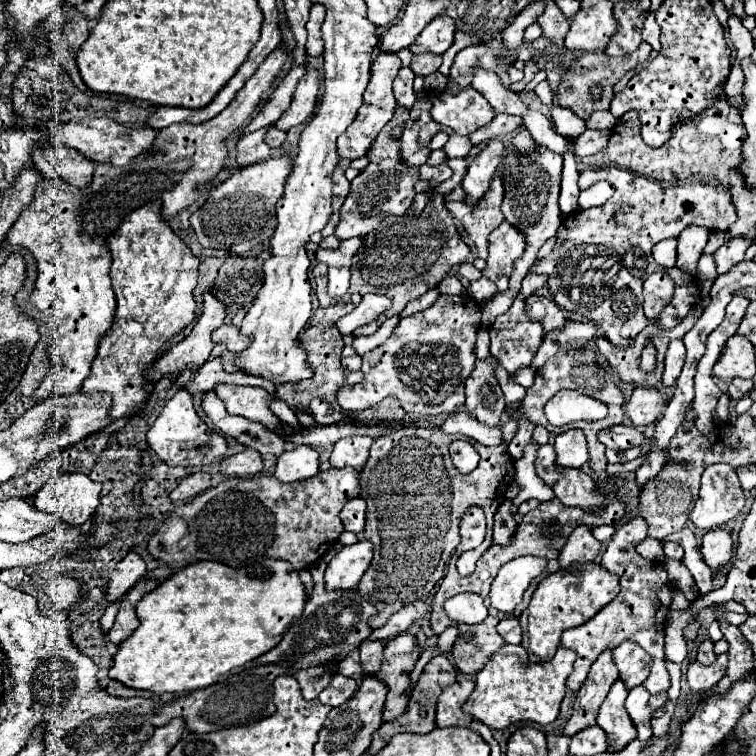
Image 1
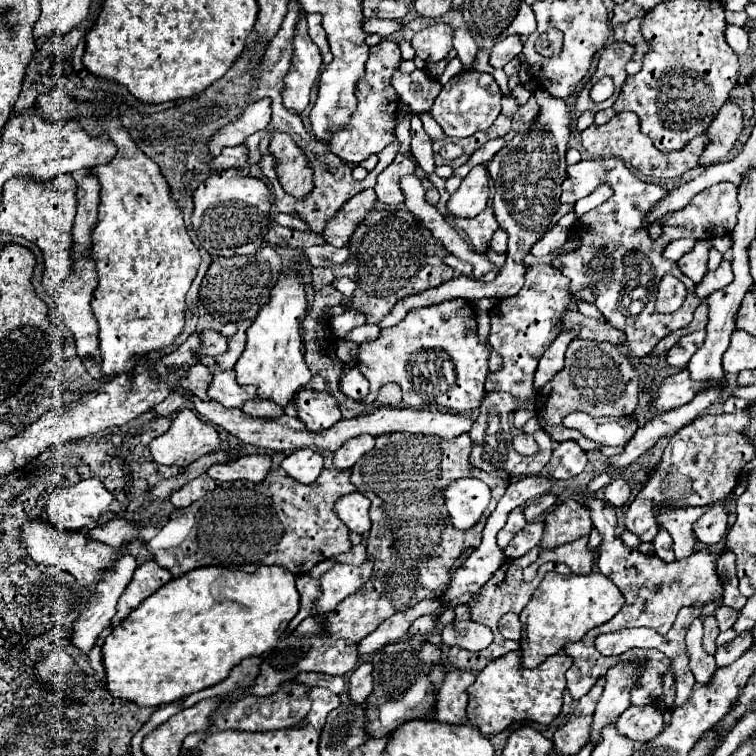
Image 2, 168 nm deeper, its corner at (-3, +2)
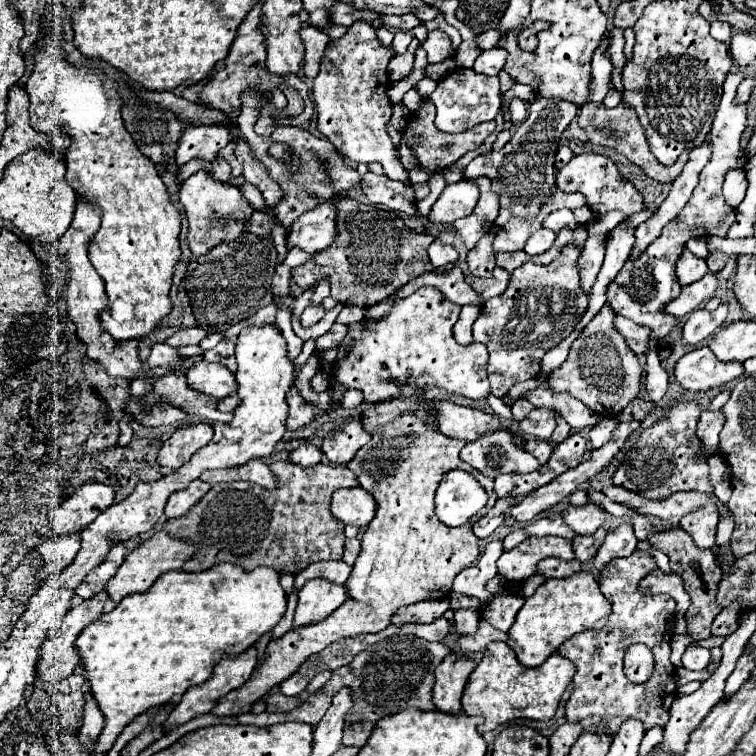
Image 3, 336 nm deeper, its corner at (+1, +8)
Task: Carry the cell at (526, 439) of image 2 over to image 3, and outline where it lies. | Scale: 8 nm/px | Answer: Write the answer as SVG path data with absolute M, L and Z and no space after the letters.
M530 439L530 441L526 441L524 449L526 449L528 453L532 453L532 455L540 461L540 465L548 463L548 459L550 459L550 455L552 455L552 451L554 451L554 449L550 447L550 443L546 443L546 441L538 441L538 439Z

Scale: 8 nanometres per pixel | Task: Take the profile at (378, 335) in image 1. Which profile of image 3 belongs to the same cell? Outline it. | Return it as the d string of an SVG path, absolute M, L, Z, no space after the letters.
M334 323L332 329L322 335L320 339L316 339L316 349L330 349L330 347L338 347L344 339L344 335L348 333L348 327L342 323Z

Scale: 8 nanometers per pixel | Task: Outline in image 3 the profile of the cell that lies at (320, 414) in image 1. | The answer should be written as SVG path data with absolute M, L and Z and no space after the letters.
M292 387L286 395L286 403L290 407L288 411L288 419L286 419L286 429L288 431L296 431L304 425L308 425L314 419L314 407L304 403L302 395L296 391L296 387Z

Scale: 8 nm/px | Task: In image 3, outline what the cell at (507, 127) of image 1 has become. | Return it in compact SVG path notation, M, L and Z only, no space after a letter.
M422 99L420 109L410 115L410 119L408 119L408 123L406 123L404 131L402 131L404 143L412 149L418 165L424 167L428 173L444 171L446 167L456 163L464 153L478 149L486 141L486 137L496 129L496 123L488 121L488 123L480 123L480 127L474 127L472 131L464 131L464 133L458 133L458 135L448 135L448 133L442 133L442 131L436 129L434 124L435 116L436 108L430 103L430 99Z

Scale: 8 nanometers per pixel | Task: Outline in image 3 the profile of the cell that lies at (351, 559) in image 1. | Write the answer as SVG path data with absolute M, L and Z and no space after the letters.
M326 579L308 581L298 593L298 605L294 613L292 629L318 623L334 613L346 599L346 589L342 585L330 583Z

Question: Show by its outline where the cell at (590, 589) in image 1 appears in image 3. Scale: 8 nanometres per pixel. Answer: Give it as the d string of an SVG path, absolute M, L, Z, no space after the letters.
M580 571L564 579L548 579L536 589L532 597L526 599L524 607L518 611L516 621L508 631L508 645L514 649L518 661L524 667L538 667L572 635L586 629L604 627L608 623L610 611L612 607L608 599L604 599L592 573Z

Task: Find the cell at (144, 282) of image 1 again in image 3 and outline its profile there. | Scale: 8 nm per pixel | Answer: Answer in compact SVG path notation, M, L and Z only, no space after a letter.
M44 39L40 41L40 49L34 55L34 71L24 85L30 97L30 125L46 135L70 135L72 143L64 153L66 161L66 179L74 191L78 191L80 199L88 199L102 209L100 229L94 233L88 245L88 257L94 269L102 275L106 283L108 309L102 313L100 323L116 341L140 339L148 335L160 319L164 319L172 305L168 299L168 291L172 285L172 273L180 259L180 213L170 203L168 191L154 167L140 149L134 139L128 135L122 123L122 99L118 95L118 83L104 75L100 69L74 67L66 61L64 49Z

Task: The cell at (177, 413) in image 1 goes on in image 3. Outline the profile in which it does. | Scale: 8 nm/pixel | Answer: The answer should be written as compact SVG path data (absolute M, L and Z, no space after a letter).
M194 423L186 427L178 427L160 447L158 451L158 463L162 467L170 467L172 471L180 469L184 463L190 461L190 457L208 445L212 439L214 429L208 423Z

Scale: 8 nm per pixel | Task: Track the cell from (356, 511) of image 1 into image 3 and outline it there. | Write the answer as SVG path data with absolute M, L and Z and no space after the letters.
M362 487L340 489L332 497L332 513L346 525L366 527L376 515L376 501Z

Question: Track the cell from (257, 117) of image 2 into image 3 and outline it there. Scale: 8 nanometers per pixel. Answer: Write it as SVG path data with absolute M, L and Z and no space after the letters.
M200 125L200 127L186 127L178 149L174 153L176 165L184 165L190 159L206 159L214 161L216 153L226 147L230 141L230 133L224 125Z

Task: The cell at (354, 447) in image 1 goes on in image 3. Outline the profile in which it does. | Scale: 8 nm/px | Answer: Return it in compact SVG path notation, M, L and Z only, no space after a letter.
M350 419L344 427L330 431L322 441L322 451L330 463L346 465L360 447L364 447L372 435L362 429L360 419Z

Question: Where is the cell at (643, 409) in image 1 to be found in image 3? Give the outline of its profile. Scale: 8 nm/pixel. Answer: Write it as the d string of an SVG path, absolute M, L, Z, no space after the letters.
M710 347L686 353L676 363L676 381L688 391L708 391L744 375L740 361L718 361Z

